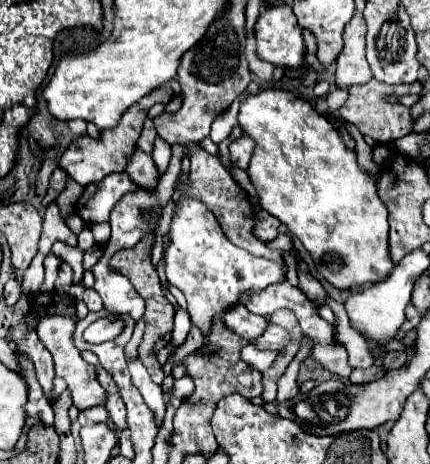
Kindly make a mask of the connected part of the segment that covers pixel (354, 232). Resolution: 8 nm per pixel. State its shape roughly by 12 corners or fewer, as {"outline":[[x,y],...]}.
{"outline":[[246,97],[248,175],[340,291],[384,281],[388,209],[338,129]]}

